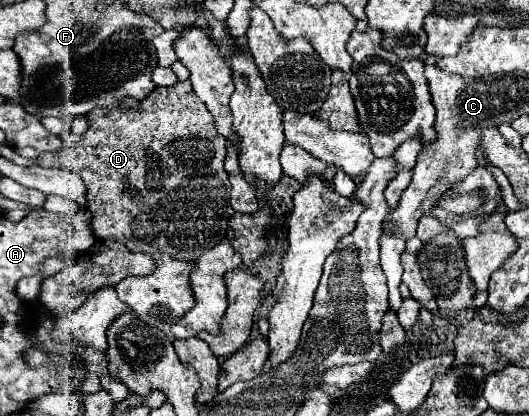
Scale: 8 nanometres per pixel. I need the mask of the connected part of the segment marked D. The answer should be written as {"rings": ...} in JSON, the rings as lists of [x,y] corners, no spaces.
{"rings":[[[178,80],[174,86],[160,86],[154,88],[136,110],[106,110],[106,108],[94,108],[88,114],[88,130],[84,134],[72,134],[66,132],[62,136],[62,148],[54,154],[42,154],[38,156],[38,164],[42,168],[66,168],[74,174],[78,174],[84,184],[86,184],[86,208],[92,212],[90,218],[90,228],[94,232],[94,236],[98,240],[116,240],[122,242],[128,250],[132,252],[144,252],[144,254],[152,254],[152,252],[164,252],[170,254],[172,258],[178,260],[186,260],[186,262],[194,262],[194,258],[198,258],[204,250],[214,248],[218,242],[224,240],[226,236],[226,222],[228,218],[234,214],[234,208],[230,206],[230,182],[228,182],[228,174],[224,170],[224,156],[226,156],[226,138],[222,134],[218,134],[216,126],[214,126],[214,118],[212,114],[206,110],[204,102],[194,94],[190,80]]]}

